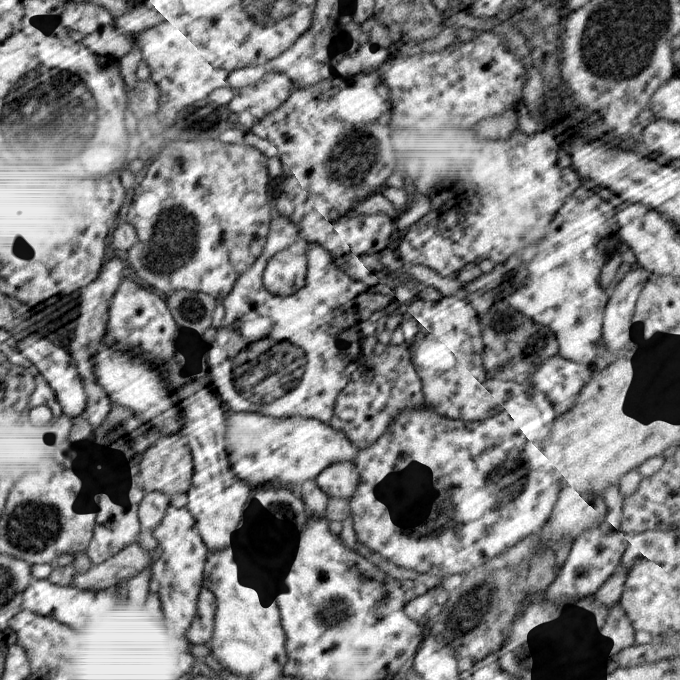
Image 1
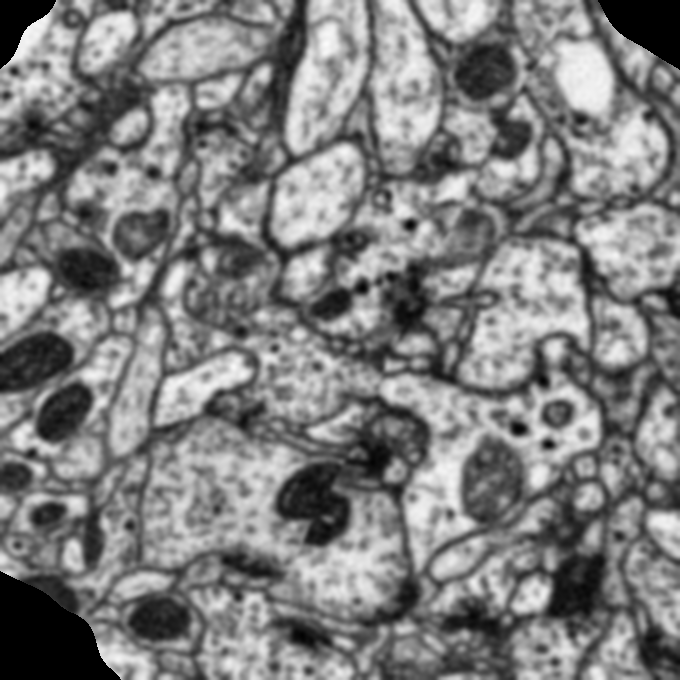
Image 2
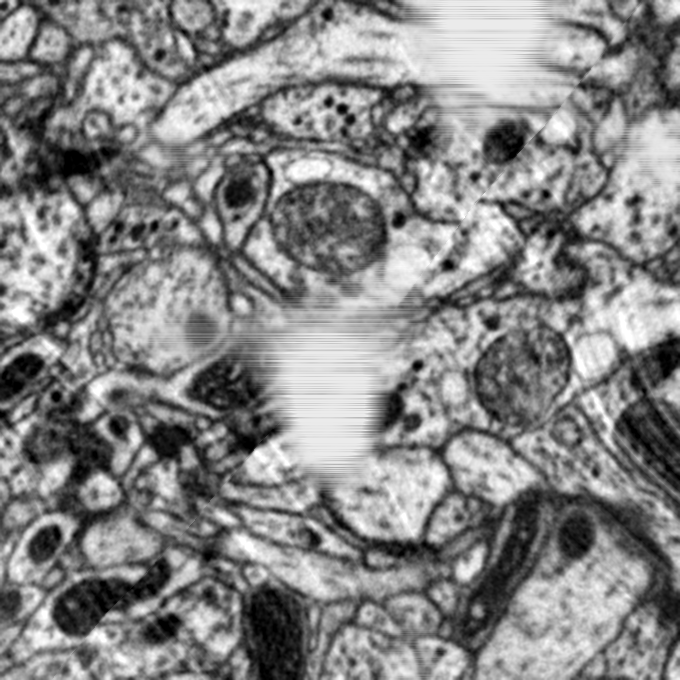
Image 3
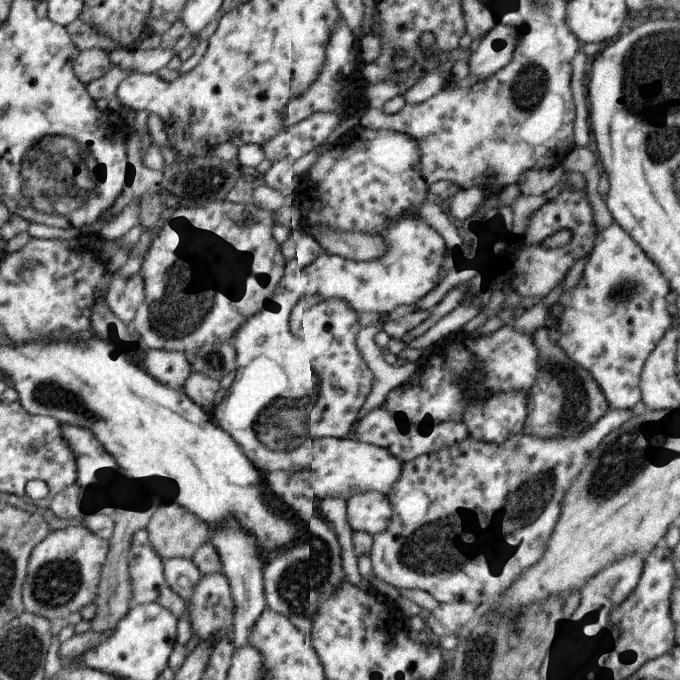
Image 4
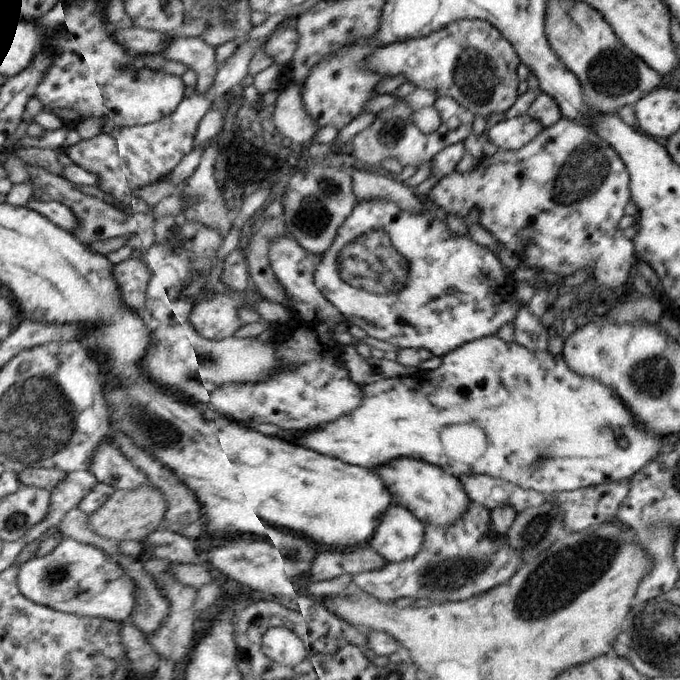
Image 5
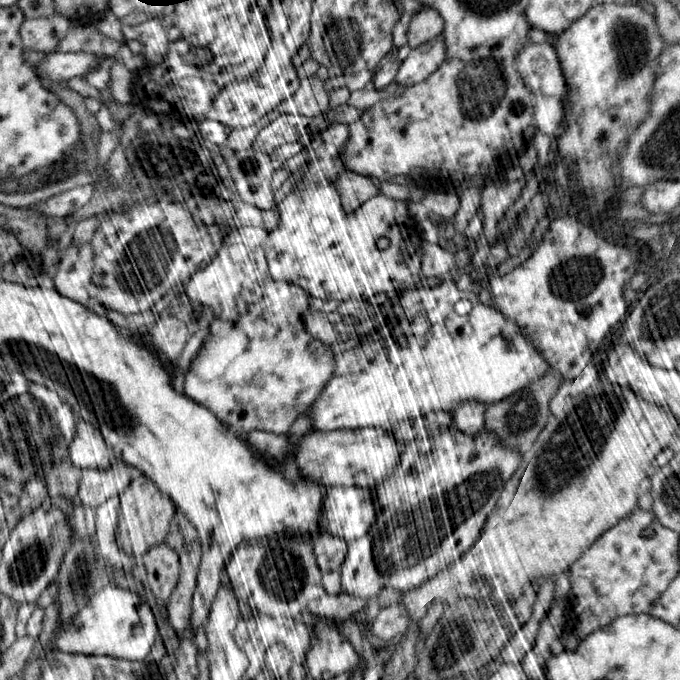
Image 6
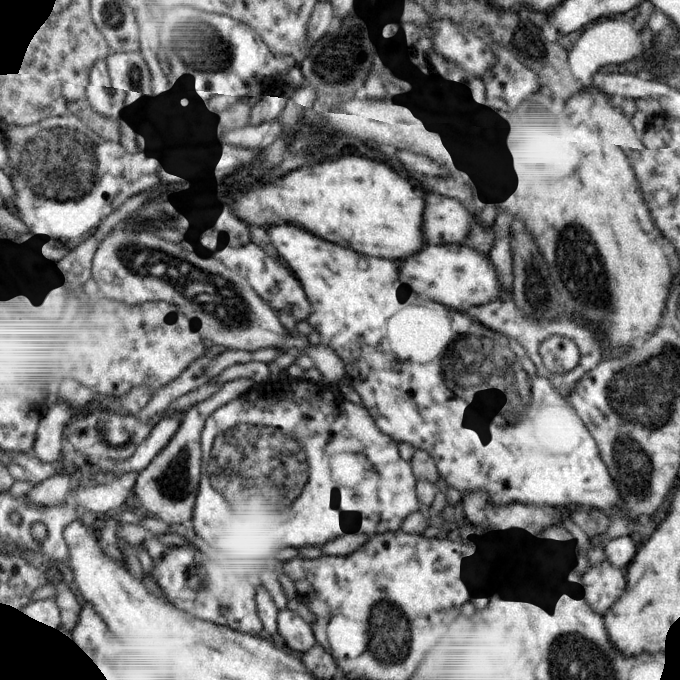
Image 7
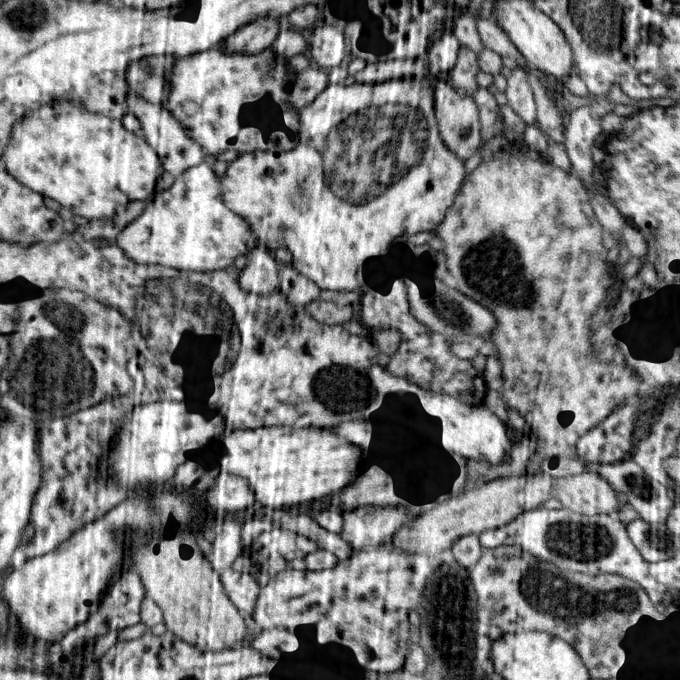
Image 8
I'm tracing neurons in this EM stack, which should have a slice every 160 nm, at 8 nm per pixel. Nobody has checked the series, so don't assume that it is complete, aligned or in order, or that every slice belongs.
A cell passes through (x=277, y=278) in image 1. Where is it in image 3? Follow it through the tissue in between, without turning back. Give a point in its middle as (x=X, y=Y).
(x=319, y=193)

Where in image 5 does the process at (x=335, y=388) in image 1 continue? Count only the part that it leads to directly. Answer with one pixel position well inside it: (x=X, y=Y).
(x=316, y=392)

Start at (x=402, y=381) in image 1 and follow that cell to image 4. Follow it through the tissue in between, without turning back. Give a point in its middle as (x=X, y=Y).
(x=408, y=442)

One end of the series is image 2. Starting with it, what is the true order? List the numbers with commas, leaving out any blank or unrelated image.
2, 8, 3, 7, 5, 6, 4, 1

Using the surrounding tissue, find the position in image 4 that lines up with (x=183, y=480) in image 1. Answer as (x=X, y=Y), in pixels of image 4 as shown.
(x=201, y=535)

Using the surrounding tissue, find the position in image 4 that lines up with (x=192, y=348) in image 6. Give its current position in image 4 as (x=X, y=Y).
(x=225, y=391)

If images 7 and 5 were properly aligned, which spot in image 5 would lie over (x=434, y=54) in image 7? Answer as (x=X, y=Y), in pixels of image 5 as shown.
(x=299, y=679)

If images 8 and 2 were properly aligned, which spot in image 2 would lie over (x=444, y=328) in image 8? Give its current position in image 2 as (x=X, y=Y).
(x=313, y=424)

